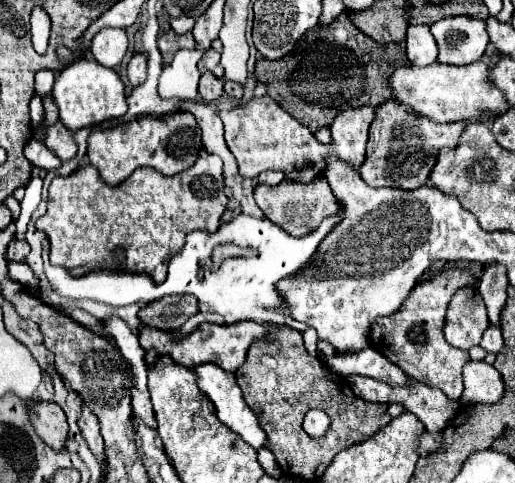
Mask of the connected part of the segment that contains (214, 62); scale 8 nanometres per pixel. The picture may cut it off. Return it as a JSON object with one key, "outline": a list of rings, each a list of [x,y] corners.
{"outline":[[[214,40],[214,42],[212,42],[212,48],[206,50],[204,56],[202,56],[202,60],[198,62],[200,72],[212,72],[212,74],[218,76],[218,78],[224,76],[224,68],[220,66],[220,50],[222,50],[220,40]]]}

